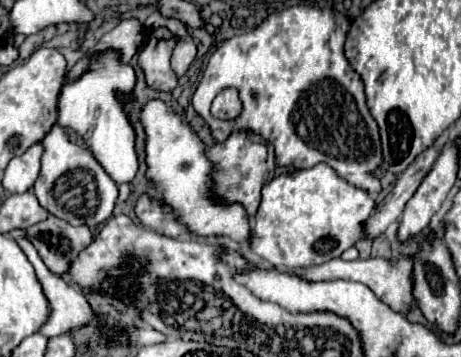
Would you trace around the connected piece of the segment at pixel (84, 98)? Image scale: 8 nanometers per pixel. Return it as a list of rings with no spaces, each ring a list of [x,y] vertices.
[[[104,52],[90,70],[78,80],[64,84],[58,100],[58,126],[74,130],[90,148],[92,156],[104,166],[108,176],[116,182],[132,182],[138,170],[138,158],[134,150],[134,128],[130,126],[124,104],[116,98],[118,92],[132,92],[136,82],[134,70],[122,64],[116,52]]]

